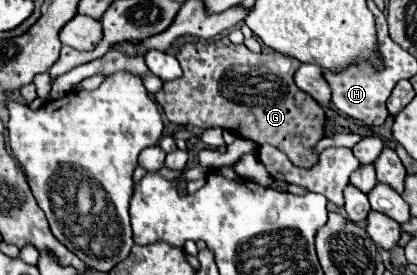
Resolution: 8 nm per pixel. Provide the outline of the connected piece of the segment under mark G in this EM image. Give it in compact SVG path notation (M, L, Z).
M227 36L219 38L219 40L195 40L195 42L185 42L179 46L179 52L175 54L181 68L183 68L183 76L177 80L169 80L163 82L163 88L155 94L155 100L161 104L165 116L169 122L177 124L177 126L197 126L197 128L225 128L235 132L241 138L253 140L255 144L271 144L275 148L279 148L281 152L285 152L289 156L289 160L299 166L299 168L311 168L317 164L317 154L315 154L315 146L317 142L325 136L325 126L327 126L327 116L325 110L305 92L301 92L301 100L299 100L299 88L293 82L293 74L297 72L297 68L301 66L299 62L291 62L287 60L287 68L279 62L281 56L277 54L255 54L249 48L245 48L243 44L233 44Z

